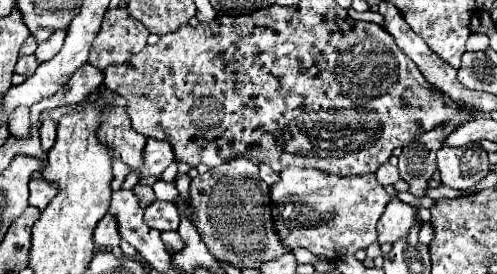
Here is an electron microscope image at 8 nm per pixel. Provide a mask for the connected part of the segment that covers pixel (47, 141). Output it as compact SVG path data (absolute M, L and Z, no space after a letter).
M45 118L43 126L41 126L41 144L43 144L45 152L55 144L55 130L57 130L55 120L53 118Z

